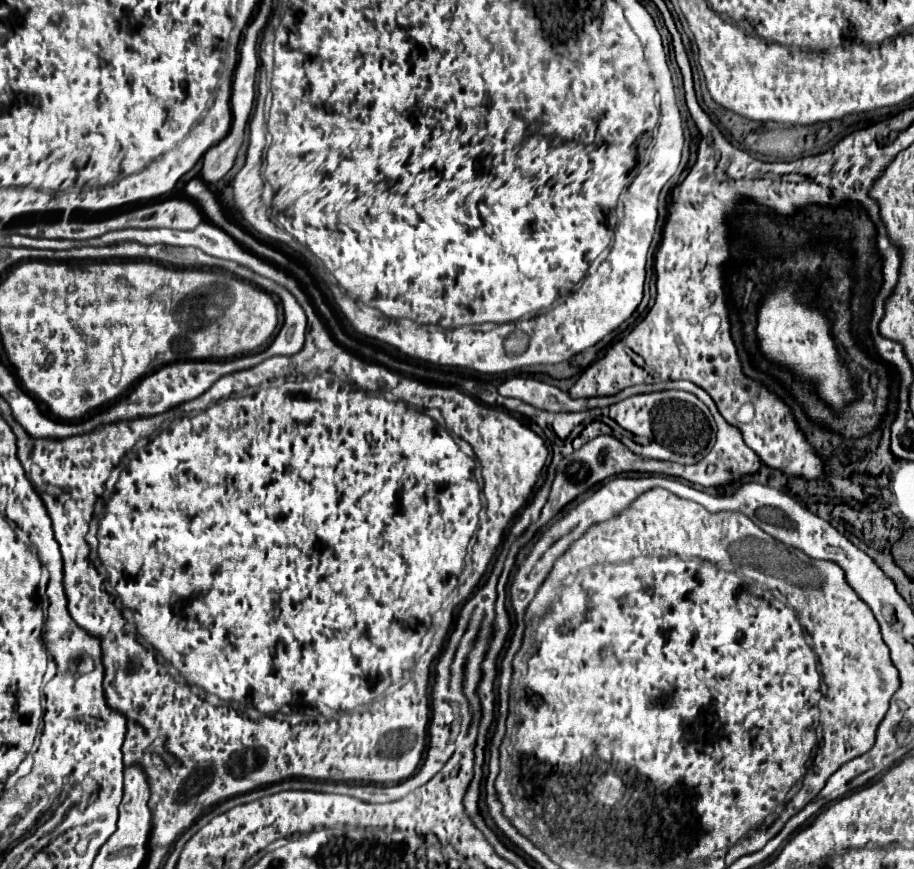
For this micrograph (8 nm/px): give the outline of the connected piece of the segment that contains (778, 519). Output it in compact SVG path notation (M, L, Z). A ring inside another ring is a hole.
M748 482L742 484L734 494L726 496L712 496L704 492L704 504L708 512L740 512L748 516L758 528L774 536L776 540L798 548L808 554L808 544L852 544L846 536L842 536L830 522L822 520L814 512L810 512L800 502L785 492L774 490L770 486L762 486L758 482Z

